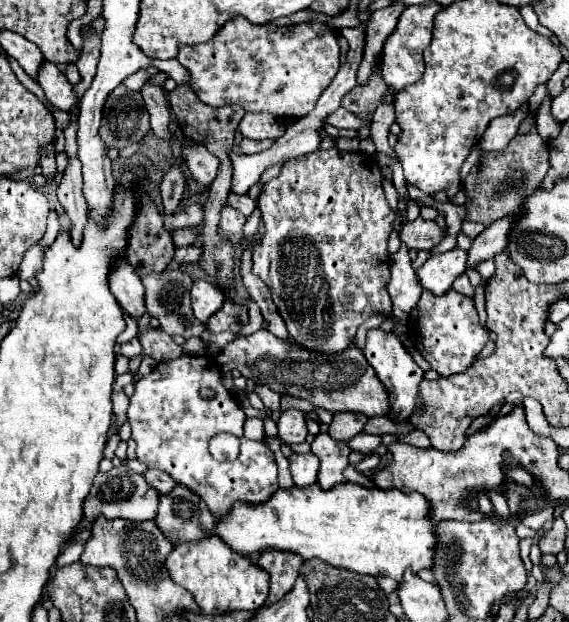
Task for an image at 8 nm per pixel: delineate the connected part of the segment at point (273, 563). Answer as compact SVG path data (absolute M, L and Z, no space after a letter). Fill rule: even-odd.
M262 552L256 564L270 574L268 602L278 602L286 592L294 588L304 560L300 556L286 556L282 552Z

